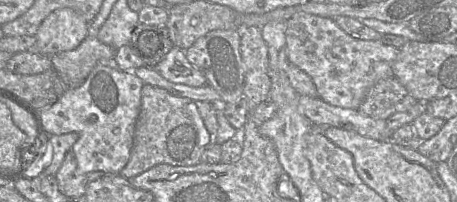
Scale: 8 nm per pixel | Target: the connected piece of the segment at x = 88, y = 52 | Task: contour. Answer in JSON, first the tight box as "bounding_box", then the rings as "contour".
{"bounding_box":[51,35,115,90],"contour":[[[88,35],[75,49],[51,56],[52,67],[61,77],[66,90],[80,87],[102,60],[115,57],[115,50]]]}

